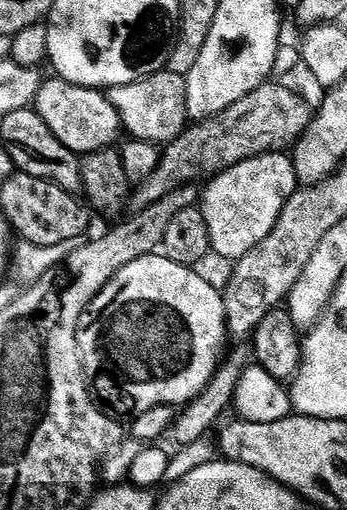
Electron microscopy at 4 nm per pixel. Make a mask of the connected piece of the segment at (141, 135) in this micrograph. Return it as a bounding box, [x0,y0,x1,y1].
[109,69,186,145]

